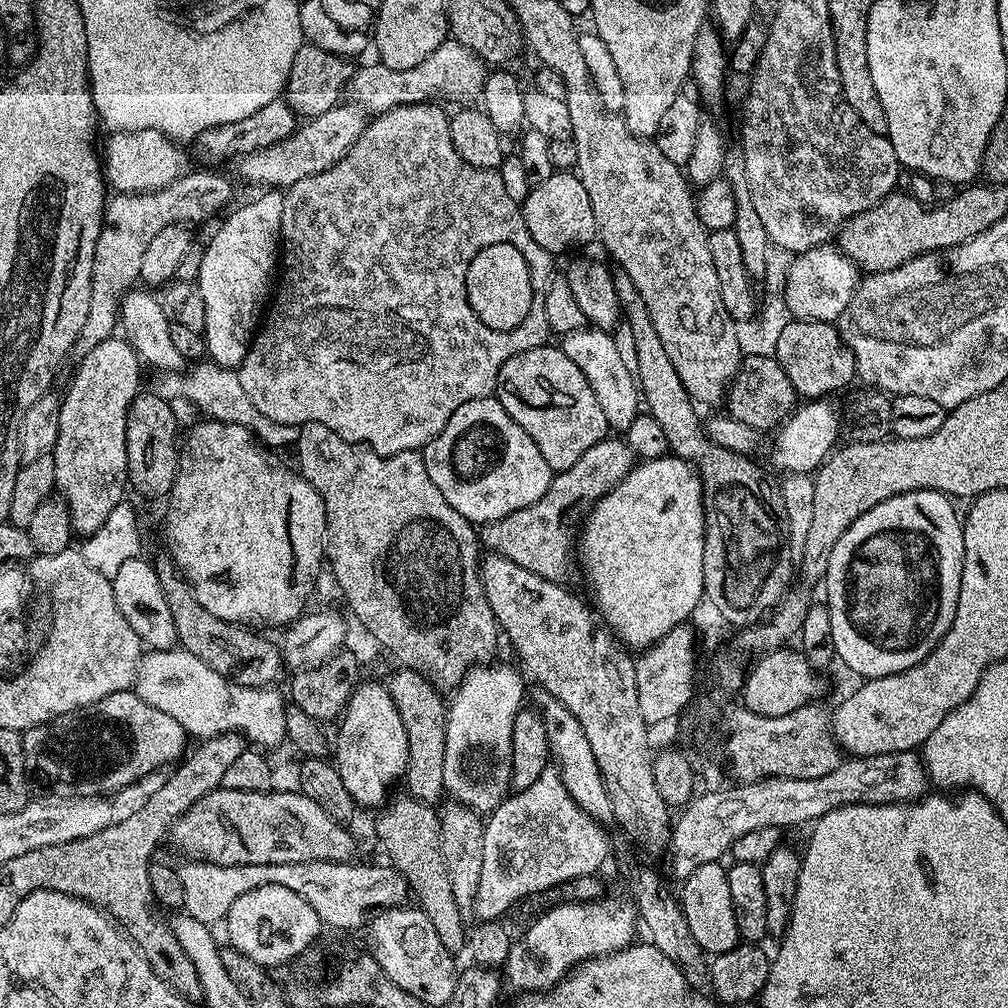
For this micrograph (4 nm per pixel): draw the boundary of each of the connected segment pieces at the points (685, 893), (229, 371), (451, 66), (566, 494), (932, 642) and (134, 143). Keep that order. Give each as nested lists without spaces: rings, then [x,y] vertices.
[[[706,862],[706,866],[695,868],[679,887],[680,909],[684,912],[686,926],[690,926],[690,934],[694,934],[694,942],[698,942],[701,950],[712,956],[734,950],[741,943],[741,938],[725,865],[720,862]]]
[[[200,362],[189,376],[180,372],[165,372],[160,376],[161,380],[154,385],[157,396],[164,397],[169,402],[176,402],[179,396],[185,396],[201,413],[201,417],[209,420],[217,420],[222,424],[241,424],[246,426],[259,438],[261,444],[268,445],[273,450],[279,450],[287,446],[295,445],[300,436],[300,428],[295,424],[283,424],[274,422],[274,418],[266,418],[254,402],[246,395],[246,390],[240,381],[240,373],[235,368],[221,368],[211,362]]]
[[[454,39],[445,40],[430,58],[425,58],[423,62],[418,62],[418,66],[410,66],[410,70],[390,70],[390,66],[379,62],[371,62],[365,68],[357,67],[352,74],[350,85],[350,96],[355,103],[359,104],[368,114],[379,114],[388,112],[392,108],[403,108],[405,105],[423,104],[431,101],[432,96],[445,96],[448,100],[464,100],[460,102],[472,102],[472,100],[481,95],[484,90],[484,78],[486,75],[486,65],[479,59],[476,53],[472,52],[466,46],[462,46]]]
[[[605,438],[590,446],[570,470],[555,473],[542,498],[506,518],[491,520],[478,532],[478,540],[489,553],[518,562],[522,570],[538,574],[547,580],[567,581],[568,571],[574,568],[574,549],[578,544],[578,529],[583,525],[593,506],[634,467],[632,451],[623,439]]]
[[[919,488],[916,492],[903,492],[894,498],[886,498],[886,502],[878,502],[878,506],[866,510],[866,514],[862,514],[862,518],[858,518],[858,522],[854,522],[850,530],[846,530],[834,545],[822,581],[822,588],[828,591],[826,603],[830,614],[830,630],[839,663],[842,662],[850,671],[857,672],[860,678],[889,676],[898,674],[902,670],[910,670],[910,666],[922,662],[922,658],[926,658],[926,654],[930,654],[930,650],[934,650],[934,646],[938,646],[940,639],[950,630],[950,622],[954,622],[954,610],[958,606],[958,590],[962,582],[964,565],[964,525],[961,513],[956,513],[956,508],[952,504],[955,503],[944,493],[929,488]]]
[[[158,130],[112,132],[109,137],[104,144],[104,154],[102,152],[102,171],[113,193],[162,190],[189,171],[188,156],[180,149],[183,147]]]

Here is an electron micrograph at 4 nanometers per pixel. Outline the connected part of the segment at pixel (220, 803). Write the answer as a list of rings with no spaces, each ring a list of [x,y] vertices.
[[[226,787],[215,788],[210,794],[206,794],[206,798],[198,798],[198,802],[194,802],[194,806],[190,806],[185,812],[173,822],[170,829],[170,841],[180,852],[189,852],[189,857],[197,860],[206,860],[209,864],[305,864],[306,862],[314,862],[315,860],[329,860],[335,864],[343,864],[351,861],[352,856],[356,852],[356,840],[347,832],[345,825],[339,820],[332,819],[330,814],[326,814],[326,810],[322,810],[322,806],[318,806],[318,802],[314,802],[314,798],[306,798],[304,793],[299,790],[293,792],[279,792],[273,790],[270,792],[247,792],[246,790],[230,790]]]

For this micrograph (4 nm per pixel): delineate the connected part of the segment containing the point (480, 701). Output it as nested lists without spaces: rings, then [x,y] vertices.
[[[488,662],[483,666],[473,666],[468,669],[464,679],[454,689],[456,697],[447,705],[444,721],[444,737],[446,738],[446,754],[442,758],[444,791],[455,803],[464,804],[481,814],[491,814],[505,796],[509,795],[512,788],[514,718],[520,713],[525,703],[525,677],[519,671],[516,673],[508,664],[496,663]]]

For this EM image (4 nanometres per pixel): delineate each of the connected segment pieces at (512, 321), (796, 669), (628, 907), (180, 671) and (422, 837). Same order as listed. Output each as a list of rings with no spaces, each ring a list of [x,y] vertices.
[[[498,242],[494,246],[486,246],[478,254],[474,254],[474,262],[470,262],[470,270],[466,270],[466,298],[482,318],[490,330],[509,332],[514,330],[530,314],[532,305],[532,283],[526,258],[522,258],[519,250],[514,250],[506,242]]]
[[[791,647],[776,648],[773,652],[763,653],[753,668],[747,669],[742,689],[743,707],[748,708],[759,716],[773,718],[782,714],[790,714],[802,706],[821,699],[824,692],[824,680],[819,671],[810,666],[803,652],[793,650]]]
[[[593,898],[587,902],[560,904],[542,913],[512,941],[506,965],[507,987],[509,984],[517,988],[515,991],[520,994],[546,992],[584,960],[629,948],[638,936],[638,913],[631,899],[623,899],[604,901],[604,898]]]
[[[179,647],[170,648],[167,652],[145,651],[140,662],[140,670],[136,673],[134,691],[138,694],[138,698],[142,698],[142,702],[150,702],[154,710],[162,710],[162,714],[170,714],[170,718],[174,718],[174,722],[181,724],[189,737],[207,738],[223,732],[239,732],[245,740],[264,750],[269,750],[268,748],[274,747],[275,744],[285,743],[286,700],[284,702],[276,693],[275,687],[251,688],[236,684],[222,674],[210,670],[206,662],[194,658],[194,654],[185,652]]]
[[[401,794],[394,800],[379,813],[381,816],[376,820],[376,836],[384,843],[392,859],[389,860],[391,867],[401,872],[408,881],[414,900],[416,896],[415,903],[424,911],[426,918],[430,918],[442,946],[446,946],[454,958],[459,957],[459,952],[467,949],[469,929],[466,924],[464,928],[465,913],[458,910],[458,902],[454,902],[454,890],[450,890],[446,862],[442,858],[437,809],[407,794]]]

